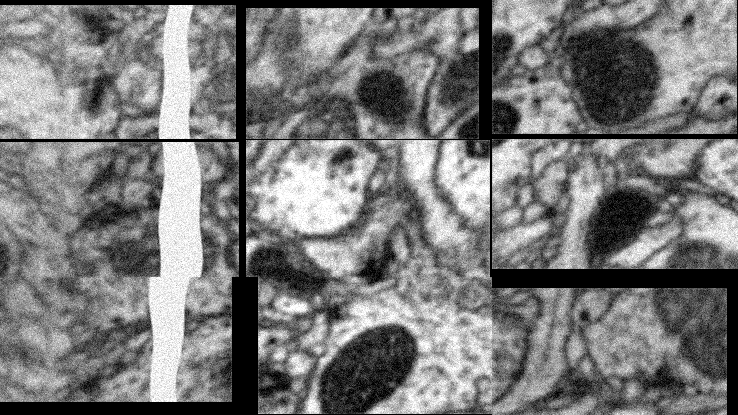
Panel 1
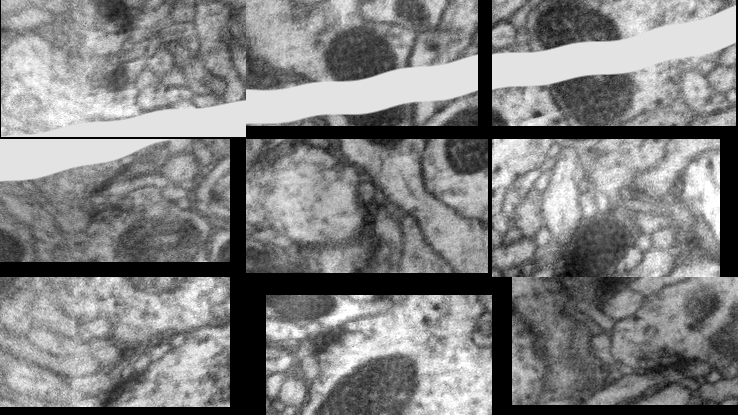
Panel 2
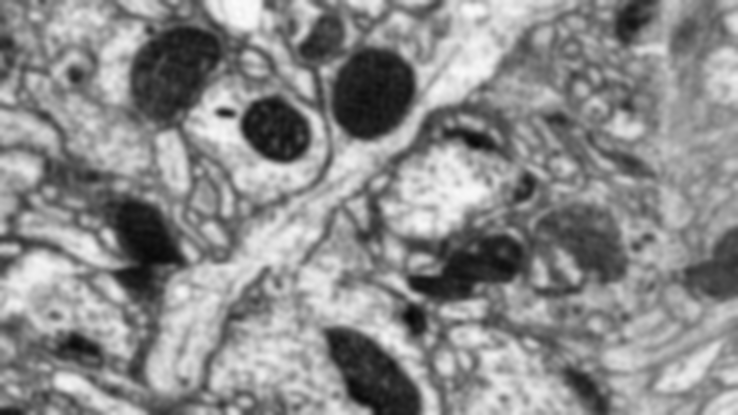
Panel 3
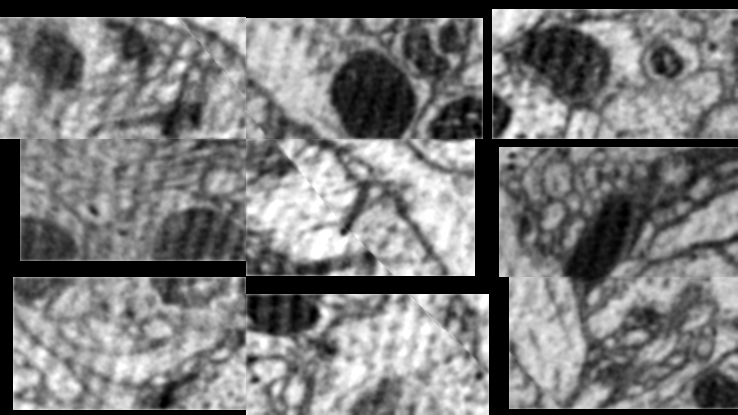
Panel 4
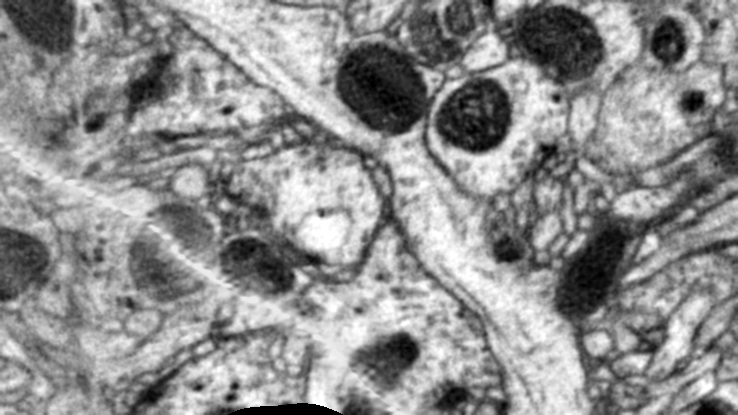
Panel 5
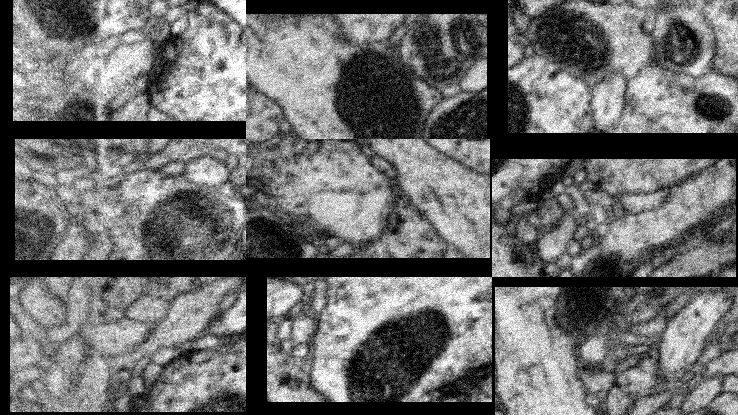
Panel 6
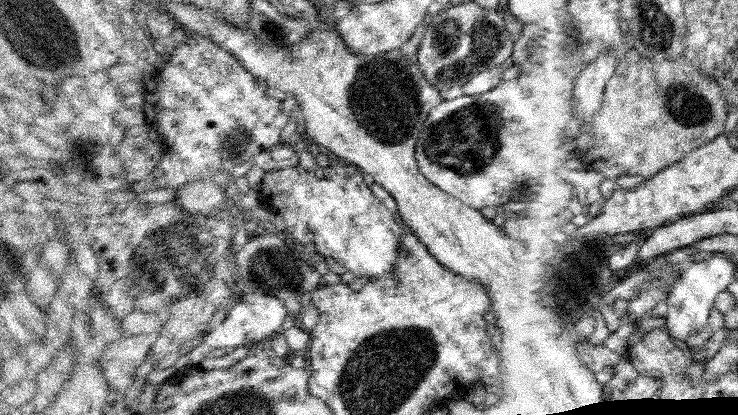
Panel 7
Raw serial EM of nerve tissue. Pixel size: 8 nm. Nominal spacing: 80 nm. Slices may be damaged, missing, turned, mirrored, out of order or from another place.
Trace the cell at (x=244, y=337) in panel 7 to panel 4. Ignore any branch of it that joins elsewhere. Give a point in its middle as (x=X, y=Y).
(x=256, y=344)

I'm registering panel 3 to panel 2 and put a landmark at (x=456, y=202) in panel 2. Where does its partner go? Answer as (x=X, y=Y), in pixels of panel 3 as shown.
(x=296, y=191)

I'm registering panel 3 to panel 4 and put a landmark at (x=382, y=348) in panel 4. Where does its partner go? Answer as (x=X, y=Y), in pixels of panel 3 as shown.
(x=350, y=309)

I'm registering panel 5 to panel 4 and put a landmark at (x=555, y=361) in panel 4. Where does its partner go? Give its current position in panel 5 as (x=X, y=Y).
(x=553, y=377)

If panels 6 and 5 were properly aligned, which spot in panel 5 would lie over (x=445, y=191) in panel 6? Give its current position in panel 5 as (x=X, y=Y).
(x=437, y=219)

